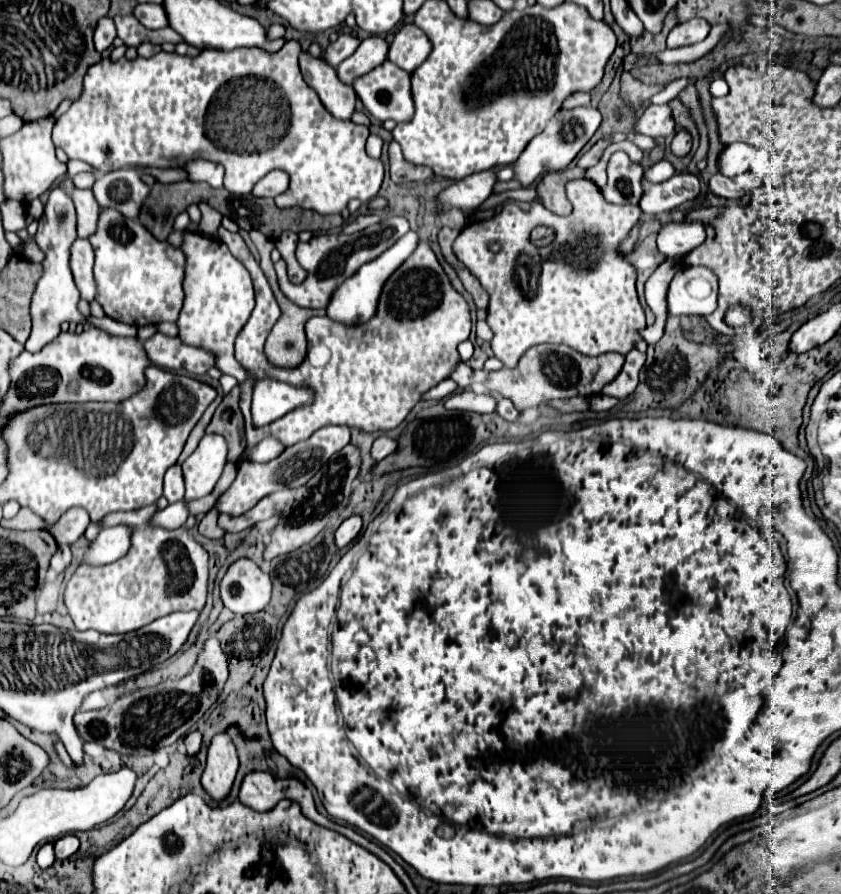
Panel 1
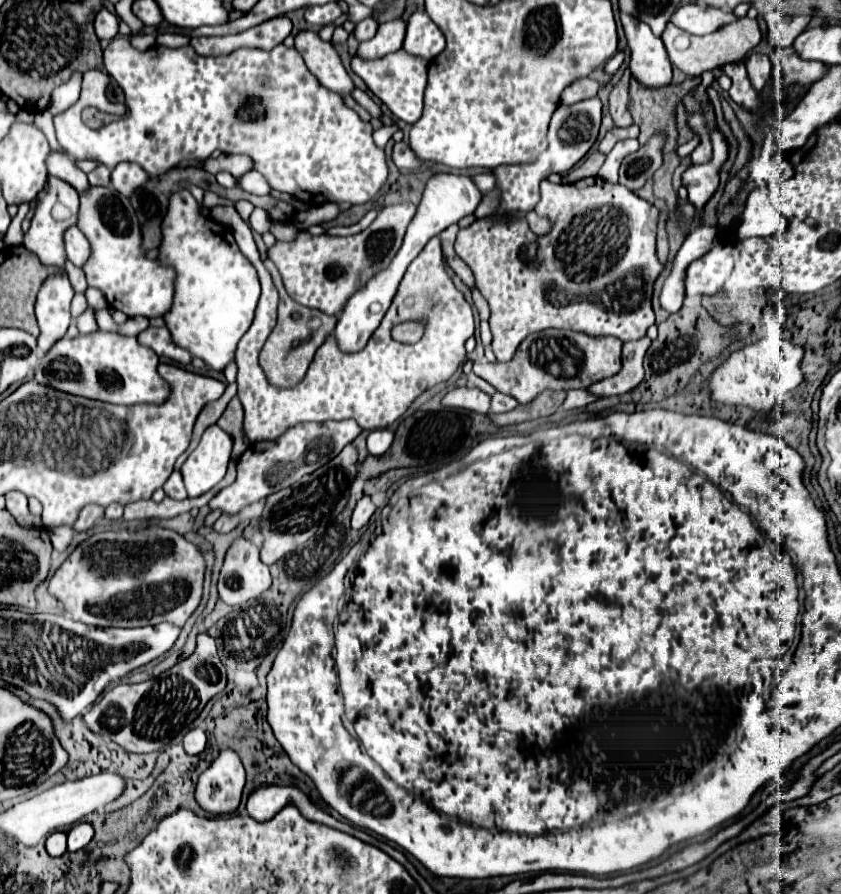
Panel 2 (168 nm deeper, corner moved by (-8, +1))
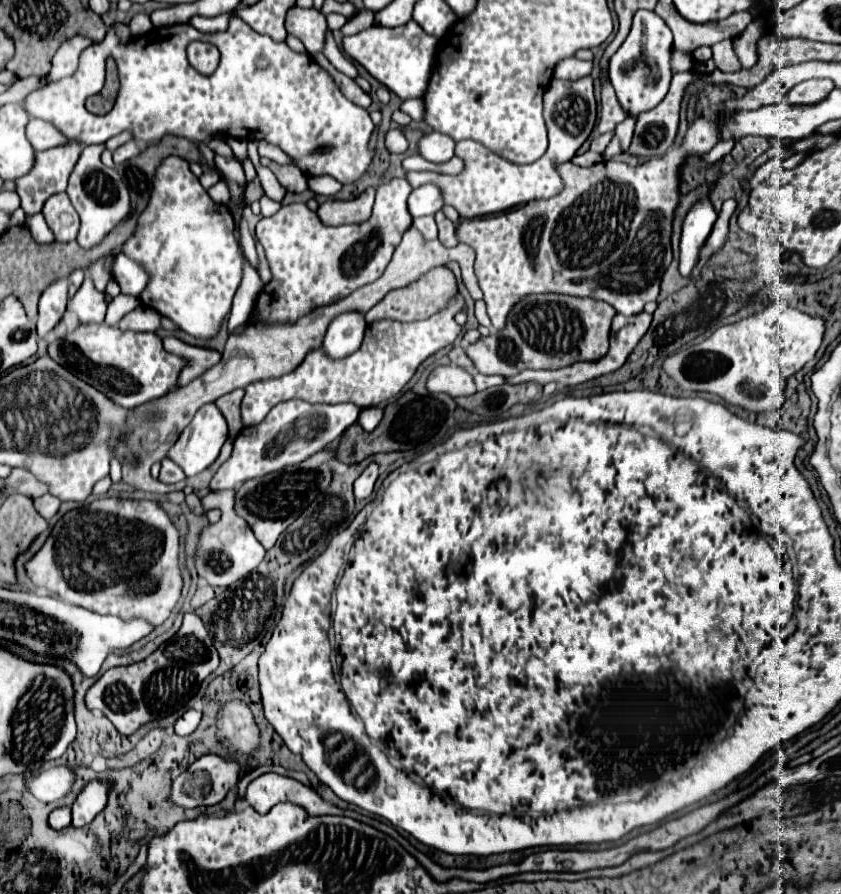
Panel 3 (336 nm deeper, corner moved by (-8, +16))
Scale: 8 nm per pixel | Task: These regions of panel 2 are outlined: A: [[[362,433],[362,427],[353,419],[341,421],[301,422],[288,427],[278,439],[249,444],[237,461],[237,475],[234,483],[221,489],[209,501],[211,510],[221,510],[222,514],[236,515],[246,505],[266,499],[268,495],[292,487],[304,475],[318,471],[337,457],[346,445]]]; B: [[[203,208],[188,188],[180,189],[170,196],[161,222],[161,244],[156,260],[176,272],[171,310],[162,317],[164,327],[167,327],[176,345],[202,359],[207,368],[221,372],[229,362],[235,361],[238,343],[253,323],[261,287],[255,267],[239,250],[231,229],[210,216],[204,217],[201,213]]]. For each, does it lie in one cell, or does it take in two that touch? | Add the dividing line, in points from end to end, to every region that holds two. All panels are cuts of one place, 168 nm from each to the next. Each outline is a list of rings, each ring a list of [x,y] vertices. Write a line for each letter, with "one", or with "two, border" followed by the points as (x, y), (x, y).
A: one
B: one

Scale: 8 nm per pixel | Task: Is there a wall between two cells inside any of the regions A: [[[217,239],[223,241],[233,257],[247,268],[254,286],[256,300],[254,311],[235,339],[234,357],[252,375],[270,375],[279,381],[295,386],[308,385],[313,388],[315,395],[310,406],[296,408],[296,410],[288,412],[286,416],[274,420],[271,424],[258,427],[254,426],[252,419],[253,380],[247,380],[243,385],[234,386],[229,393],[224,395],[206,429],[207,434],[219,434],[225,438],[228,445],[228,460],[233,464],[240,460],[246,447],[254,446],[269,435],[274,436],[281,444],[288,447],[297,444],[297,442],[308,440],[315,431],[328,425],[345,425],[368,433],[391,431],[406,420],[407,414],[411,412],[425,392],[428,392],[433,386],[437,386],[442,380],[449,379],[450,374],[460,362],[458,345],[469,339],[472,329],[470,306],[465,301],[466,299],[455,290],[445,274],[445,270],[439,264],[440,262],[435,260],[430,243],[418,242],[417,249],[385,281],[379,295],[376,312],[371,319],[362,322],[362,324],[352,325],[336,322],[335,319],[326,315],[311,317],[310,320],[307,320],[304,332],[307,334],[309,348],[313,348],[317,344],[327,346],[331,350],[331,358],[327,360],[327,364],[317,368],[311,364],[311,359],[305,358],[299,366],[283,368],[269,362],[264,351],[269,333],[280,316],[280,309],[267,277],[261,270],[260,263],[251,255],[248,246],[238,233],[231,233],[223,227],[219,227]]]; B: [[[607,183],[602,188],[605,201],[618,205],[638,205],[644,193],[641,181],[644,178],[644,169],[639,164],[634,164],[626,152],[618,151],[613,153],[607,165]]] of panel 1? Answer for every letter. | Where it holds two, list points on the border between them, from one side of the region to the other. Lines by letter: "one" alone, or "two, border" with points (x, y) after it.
A: two, border (240, 385), (239, 408), (244, 421), (246, 446)
B: one

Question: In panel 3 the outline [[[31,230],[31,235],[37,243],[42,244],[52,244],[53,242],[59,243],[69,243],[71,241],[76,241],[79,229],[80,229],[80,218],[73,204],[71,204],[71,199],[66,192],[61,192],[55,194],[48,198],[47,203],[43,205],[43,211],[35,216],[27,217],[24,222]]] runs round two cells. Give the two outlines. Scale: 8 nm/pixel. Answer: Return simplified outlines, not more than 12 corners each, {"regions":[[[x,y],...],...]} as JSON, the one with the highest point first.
{"regions":[[[66,192],[42,216],[56,242],[76,241],[81,221]],[[42,213],[27,217],[30,228],[37,243],[56,242]]]}

